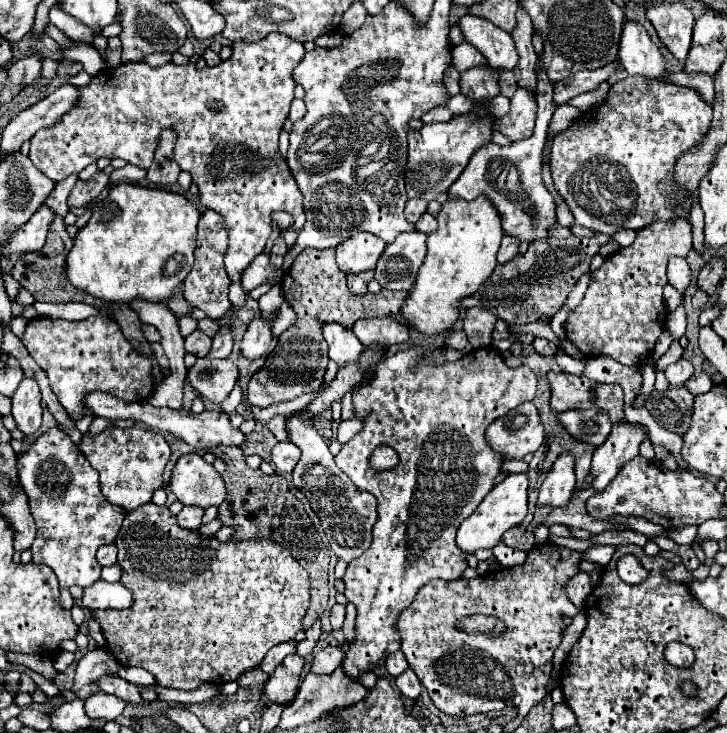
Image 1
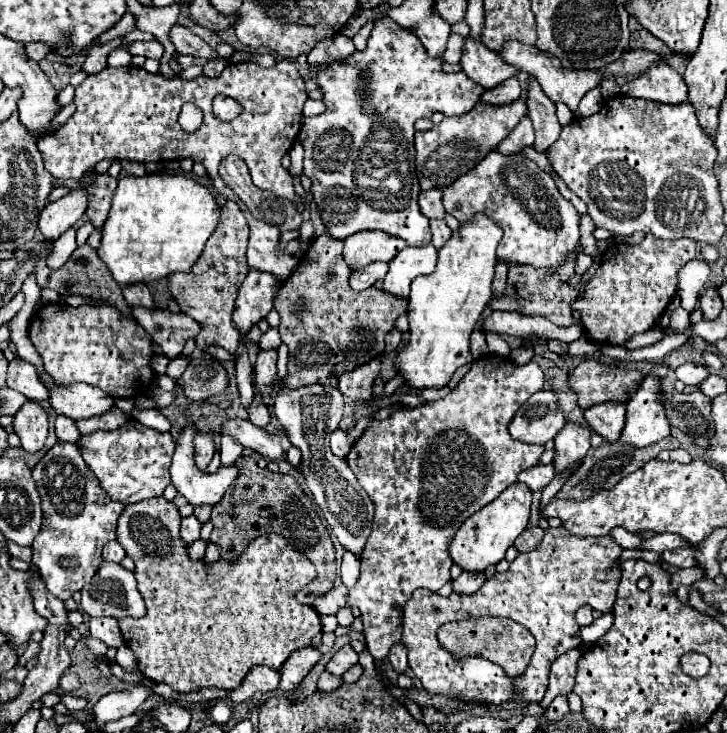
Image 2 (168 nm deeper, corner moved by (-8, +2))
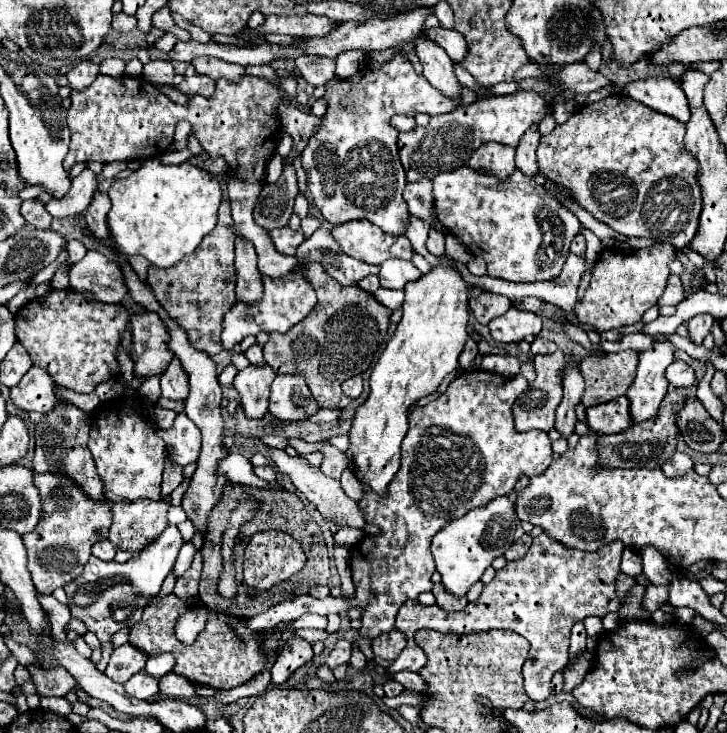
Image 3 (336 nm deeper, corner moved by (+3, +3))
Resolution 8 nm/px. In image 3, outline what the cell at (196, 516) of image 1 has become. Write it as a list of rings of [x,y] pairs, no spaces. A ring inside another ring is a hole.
[[[168,525],[164,533],[154,541],[154,545],[140,553],[140,557],[132,557],[126,563],[100,561],[98,557],[90,557],[84,573],[76,581],[68,583],[68,587],[64,587],[72,617],[84,621],[88,631],[96,633],[96,637],[102,643],[102,661],[98,663],[100,671],[106,669],[106,663],[114,649],[110,643],[110,635],[124,627],[132,627],[136,621],[140,621],[148,597],[160,593],[162,581],[172,571],[182,545],[184,541],[178,527]]]

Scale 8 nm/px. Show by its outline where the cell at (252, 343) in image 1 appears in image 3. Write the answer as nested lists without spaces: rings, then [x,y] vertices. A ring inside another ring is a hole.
[[[248,365],[246,369],[238,371],[234,379],[234,387],[240,393],[244,413],[248,417],[262,417],[268,411],[268,395],[270,395],[270,385],[274,381],[276,373],[272,371],[270,365]]]

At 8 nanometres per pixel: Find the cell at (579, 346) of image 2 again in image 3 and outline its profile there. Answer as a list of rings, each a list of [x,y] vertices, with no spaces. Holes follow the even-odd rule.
[[[556,351],[550,355],[536,355],[534,357],[534,369],[538,373],[536,381],[516,399],[514,403],[514,429],[524,433],[524,431],[550,431],[554,427],[554,411],[562,401],[562,385],[558,379],[558,373],[564,369],[564,353]]]

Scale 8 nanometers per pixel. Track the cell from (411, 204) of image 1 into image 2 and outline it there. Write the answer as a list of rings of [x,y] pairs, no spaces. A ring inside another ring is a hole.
[[[425,190],[419,194],[419,208],[427,218],[445,218],[445,208],[441,202],[443,190]]]

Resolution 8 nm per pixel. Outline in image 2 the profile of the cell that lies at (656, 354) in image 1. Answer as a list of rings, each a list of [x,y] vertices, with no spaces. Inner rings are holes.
[[[683,308],[673,310],[673,314],[671,314],[671,328],[675,328],[677,332],[687,332],[689,330],[689,312],[685,312]]]

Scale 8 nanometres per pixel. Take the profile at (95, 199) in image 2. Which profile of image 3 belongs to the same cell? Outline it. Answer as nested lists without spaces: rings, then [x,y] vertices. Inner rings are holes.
[[[96,191],[92,197],[92,203],[88,211],[84,213],[86,225],[92,231],[96,239],[106,239],[108,237],[108,227],[106,227],[106,213],[110,209],[110,197],[106,193]]]

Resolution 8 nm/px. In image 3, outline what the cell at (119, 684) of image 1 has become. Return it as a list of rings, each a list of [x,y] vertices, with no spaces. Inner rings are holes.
[[[40,595],[40,603],[46,609],[50,621],[52,621],[52,631],[50,637],[54,637],[56,641],[68,641],[66,637],[66,623],[70,621],[70,609],[66,605],[62,605],[54,595]]]

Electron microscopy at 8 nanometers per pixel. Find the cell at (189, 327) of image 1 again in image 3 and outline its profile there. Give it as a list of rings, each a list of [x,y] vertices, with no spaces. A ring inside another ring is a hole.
[[[172,359],[168,369],[162,375],[162,397],[174,399],[174,401],[184,401],[190,393],[188,387],[188,373],[184,371],[180,359]]]

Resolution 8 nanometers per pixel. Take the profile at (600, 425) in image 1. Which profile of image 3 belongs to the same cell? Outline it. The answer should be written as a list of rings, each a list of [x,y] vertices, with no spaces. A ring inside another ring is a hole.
[[[618,397],[586,409],[586,425],[594,433],[620,433],[632,425],[628,417],[628,399]]]

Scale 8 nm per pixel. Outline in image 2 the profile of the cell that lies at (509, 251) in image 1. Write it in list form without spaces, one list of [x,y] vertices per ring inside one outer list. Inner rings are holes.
[[[497,262],[497,270],[495,270],[495,278],[493,278],[493,296],[503,296],[505,290],[505,280],[507,280],[507,262]]]

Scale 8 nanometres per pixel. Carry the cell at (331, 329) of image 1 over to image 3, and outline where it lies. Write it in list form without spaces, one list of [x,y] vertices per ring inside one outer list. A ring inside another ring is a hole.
[[[356,375],[356,377],[348,379],[348,381],[344,381],[342,391],[344,391],[344,395],[348,395],[352,399],[360,397],[360,393],[362,393],[362,375]]]

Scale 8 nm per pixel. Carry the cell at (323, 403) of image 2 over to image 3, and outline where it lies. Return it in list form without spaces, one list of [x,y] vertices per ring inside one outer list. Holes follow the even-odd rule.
[[[278,375],[272,383],[268,411],[282,423],[302,423],[310,415],[316,415],[320,405],[300,375]]]

